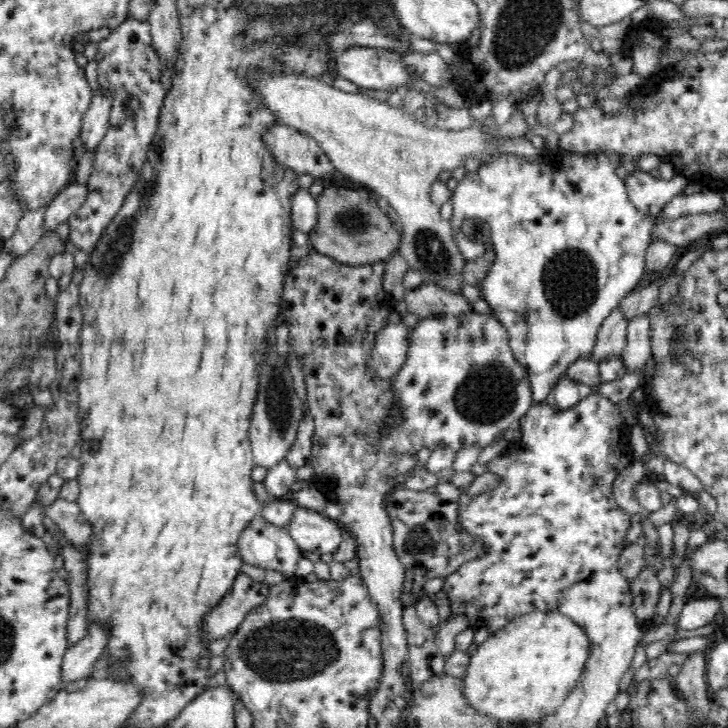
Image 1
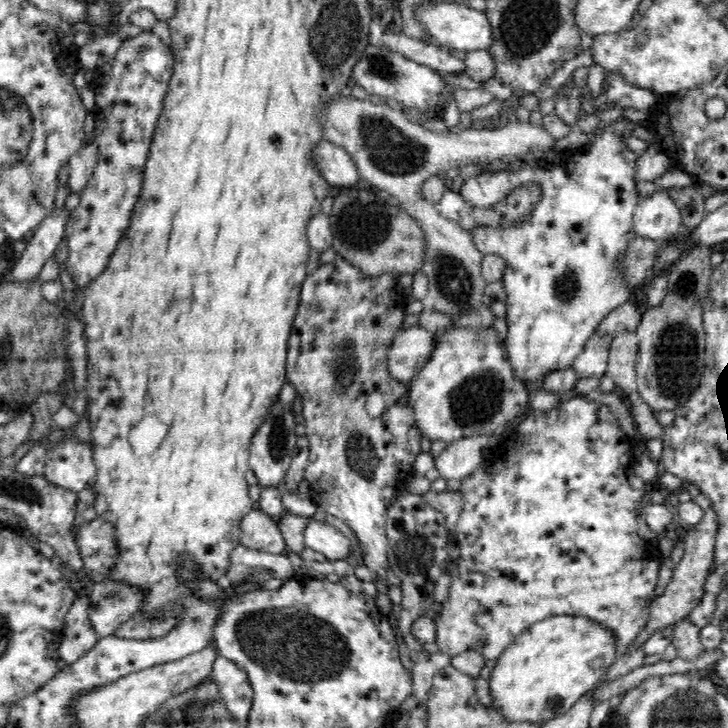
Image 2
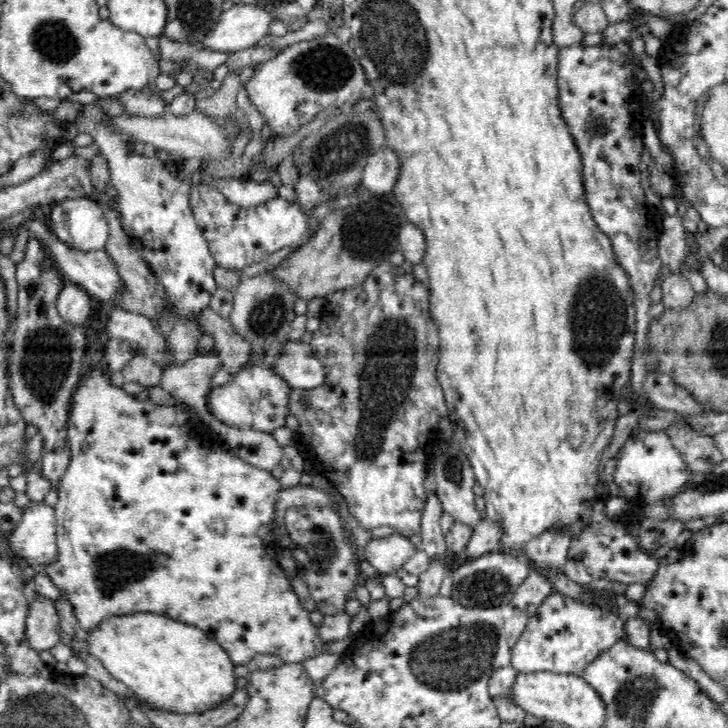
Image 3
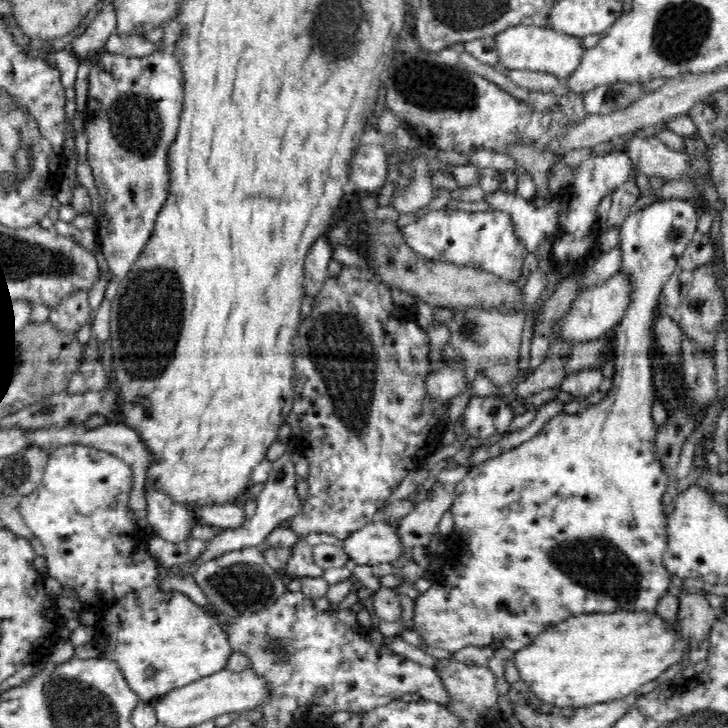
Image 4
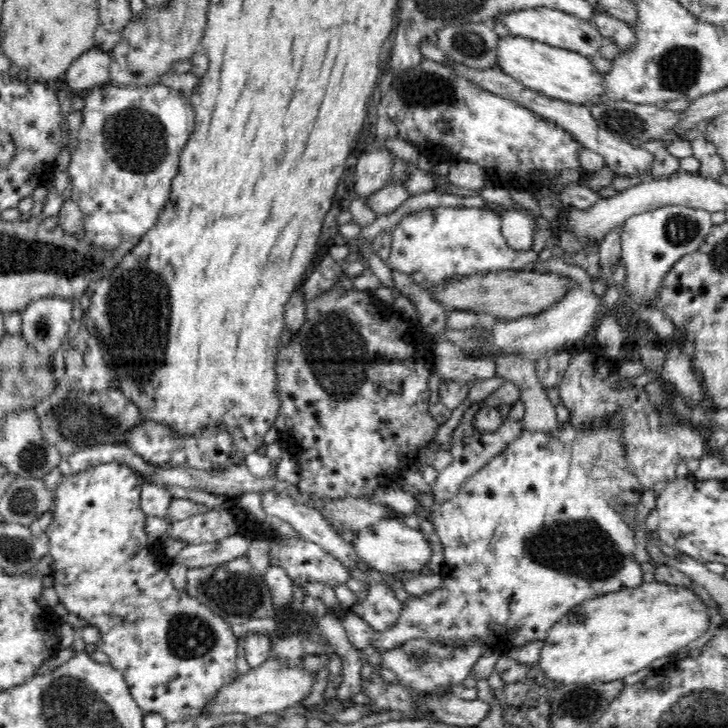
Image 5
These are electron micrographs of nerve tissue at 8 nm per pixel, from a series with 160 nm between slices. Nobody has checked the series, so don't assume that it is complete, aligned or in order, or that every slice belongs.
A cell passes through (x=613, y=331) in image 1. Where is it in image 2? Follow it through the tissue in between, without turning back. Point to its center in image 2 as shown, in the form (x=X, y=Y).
(x=594, y=362)

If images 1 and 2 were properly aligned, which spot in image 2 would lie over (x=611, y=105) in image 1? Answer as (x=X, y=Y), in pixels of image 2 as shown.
(x=616, y=108)

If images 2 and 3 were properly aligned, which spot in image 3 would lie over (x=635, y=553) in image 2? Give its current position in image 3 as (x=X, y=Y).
(x=81, y=556)

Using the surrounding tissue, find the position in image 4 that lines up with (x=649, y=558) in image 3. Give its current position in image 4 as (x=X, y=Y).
(x=72, y=567)

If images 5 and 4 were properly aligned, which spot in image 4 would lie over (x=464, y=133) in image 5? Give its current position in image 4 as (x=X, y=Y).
(x=482, y=139)

